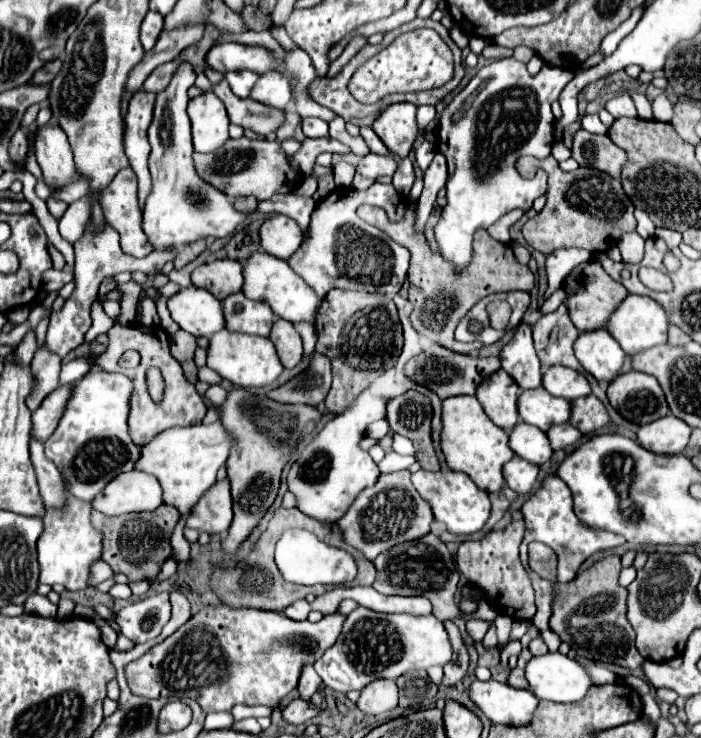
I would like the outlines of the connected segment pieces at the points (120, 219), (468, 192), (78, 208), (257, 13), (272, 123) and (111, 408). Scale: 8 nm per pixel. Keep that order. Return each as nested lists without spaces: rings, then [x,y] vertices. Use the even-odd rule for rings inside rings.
[[[124,168],[114,176],[104,196],[100,196],[100,204],[104,204],[106,224],[120,234],[120,246],[126,254],[144,258],[154,250],[140,228],[142,208],[138,204],[138,178],[132,168]]]
[[[500,58],[482,66],[468,86],[442,110],[436,148],[442,150],[448,160],[448,204],[440,212],[434,236],[440,256],[454,266],[456,274],[464,272],[472,262],[472,240],[476,230],[488,230],[510,210],[530,210],[532,202],[546,194],[546,172],[540,168],[534,178],[522,178],[516,170],[516,160],[522,154],[538,154],[538,160],[550,156],[554,142],[554,116],[550,104],[572,78],[574,72],[562,66],[544,64],[542,70],[532,76],[524,62],[516,58]],[[482,84],[486,86],[464,116],[460,120],[452,120],[452,116],[462,110],[466,98]]]
[[[90,194],[72,202],[68,206],[68,210],[64,212],[64,216],[60,218],[60,234],[64,240],[68,240],[70,244],[74,244],[86,228],[91,214],[92,196]]]
[[[244,6],[242,12],[240,12],[244,24],[248,30],[262,31],[271,26],[270,15],[264,15],[256,6]]]
[[[222,78],[212,92],[224,102],[230,122],[242,126],[242,128],[250,128],[260,136],[266,136],[268,132],[276,132],[278,126],[284,120],[284,112],[276,110],[272,106],[266,104],[258,104],[256,100],[248,98],[248,100],[240,100],[234,96],[234,92],[230,90],[226,78]]]
[[[90,372],[74,384],[66,412],[54,434],[44,442],[44,448],[76,498],[92,502],[112,478],[134,470],[142,448],[128,434],[130,398],[132,380],[124,374]]]

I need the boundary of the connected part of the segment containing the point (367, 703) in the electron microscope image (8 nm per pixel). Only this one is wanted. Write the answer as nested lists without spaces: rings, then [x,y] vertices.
[[[374,680],[374,682],[370,682],[362,690],[356,706],[364,714],[382,714],[382,712],[396,708],[398,706],[396,682],[394,680]]]

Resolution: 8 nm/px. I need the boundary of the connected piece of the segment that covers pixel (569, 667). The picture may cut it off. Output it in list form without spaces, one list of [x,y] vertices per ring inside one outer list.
[[[560,652],[532,658],[526,664],[526,680],[536,698],[552,702],[578,702],[594,686],[584,666]]]

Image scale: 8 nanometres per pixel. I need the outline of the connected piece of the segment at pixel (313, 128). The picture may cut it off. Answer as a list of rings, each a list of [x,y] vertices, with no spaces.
[[[302,118],[302,130],[308,138],[320,138],[320,136],[328,136],[328,122],[322,118]]]

